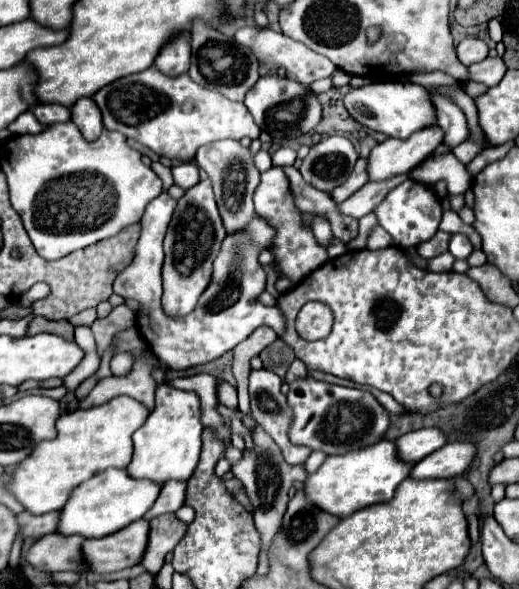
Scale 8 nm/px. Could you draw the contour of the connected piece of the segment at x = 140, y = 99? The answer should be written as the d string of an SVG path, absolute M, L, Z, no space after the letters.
M155 66L115 80L113 84L101 88L93 100L103 112L103 124L107 130L117 130L127 138L145 144L159 156L167 156L169 160L189 162L205 144L225 138L241 140L245 136L255 140L261 134L243 102L231 102L217 92L207 88L203 90L193 84L187 74L177 78L163 76Z

